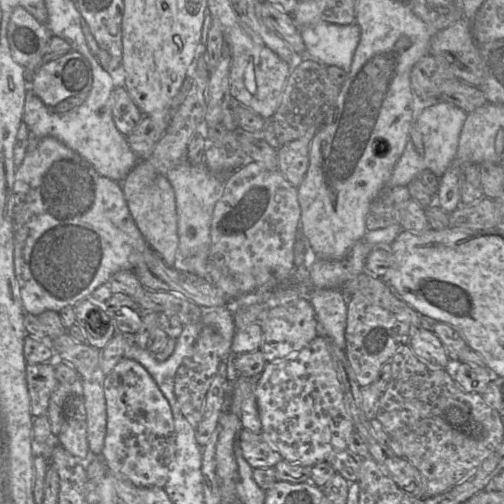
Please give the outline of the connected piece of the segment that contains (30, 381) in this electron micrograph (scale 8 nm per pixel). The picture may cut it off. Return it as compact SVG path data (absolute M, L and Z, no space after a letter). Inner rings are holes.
M27 364L26 380L31 401L31 415L38 417L47 414L50 396L59 385L54 365Z

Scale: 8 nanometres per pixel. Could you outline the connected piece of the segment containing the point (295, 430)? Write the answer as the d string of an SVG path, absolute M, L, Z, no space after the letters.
M318 335L299 352L282 360L267 363L255 380L255 397L262 434L283 460L307 467L328 462L349 483L358 483L363 459L352 449L354 425L345 406L343 389L333 364L327 337Z

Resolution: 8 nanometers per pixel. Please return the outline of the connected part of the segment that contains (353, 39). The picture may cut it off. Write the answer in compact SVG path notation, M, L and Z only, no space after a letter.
M320 22L302 27L301 36L310 59L349 72L360 40L360 28L356 23L338 25Z

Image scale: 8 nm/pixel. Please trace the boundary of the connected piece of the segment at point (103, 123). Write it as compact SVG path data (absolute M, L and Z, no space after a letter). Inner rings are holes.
M94 61L89 63L93 82L86 100L78 108L66 113L56 113L29 87L25 97L23 122L39 138L52 136L61 141L87 160L99 175L122 183L140 160L131 150L127 136L118 131L113 120L112 96L116 87L116 78L113 78L100 63Z

